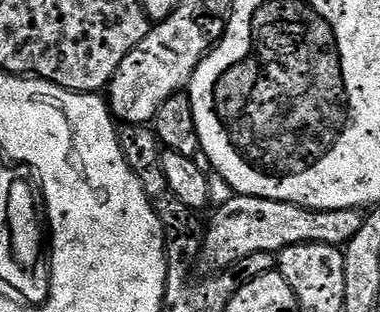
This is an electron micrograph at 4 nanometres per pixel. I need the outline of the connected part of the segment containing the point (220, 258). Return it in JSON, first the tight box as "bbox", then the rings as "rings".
{"bbox":[201,195,364,271],"rings":[[[231,195],[231,198],[216,211],[211,226],[206,226],[201,253],[205,261],[207,257],[209,264],[216,265],[219,271],[224,271],[255,252],[278,255],[282,249],[294,245],[343,247],[353,239],[353,235],[357,235],[357,231],[361,231],[363,218],[364,214],[358,209],[322,213],[284,201]]]}

